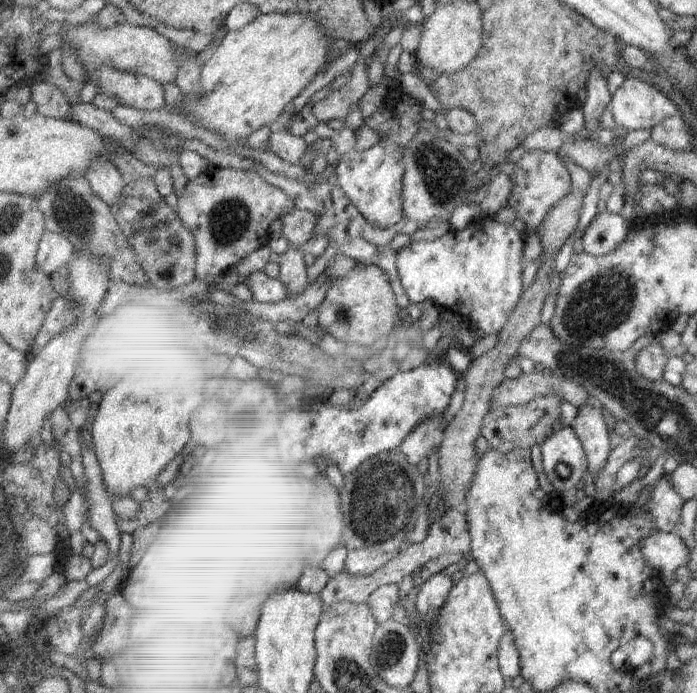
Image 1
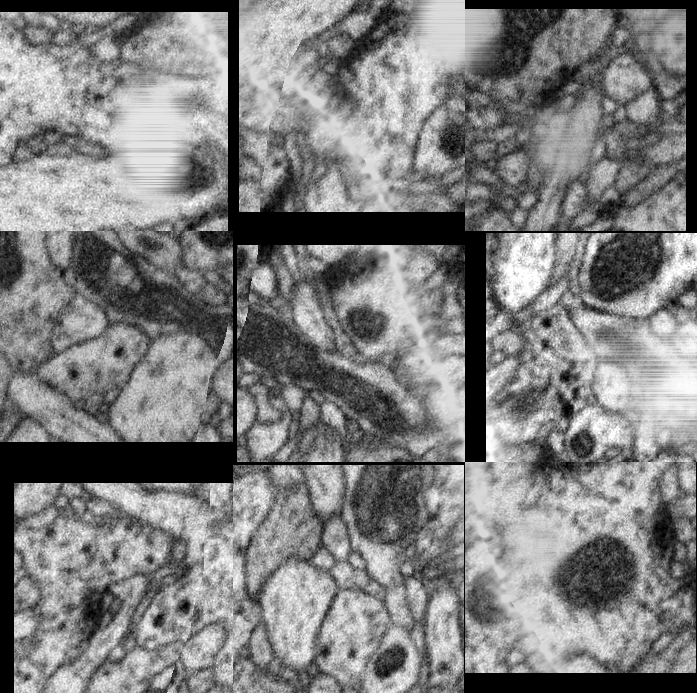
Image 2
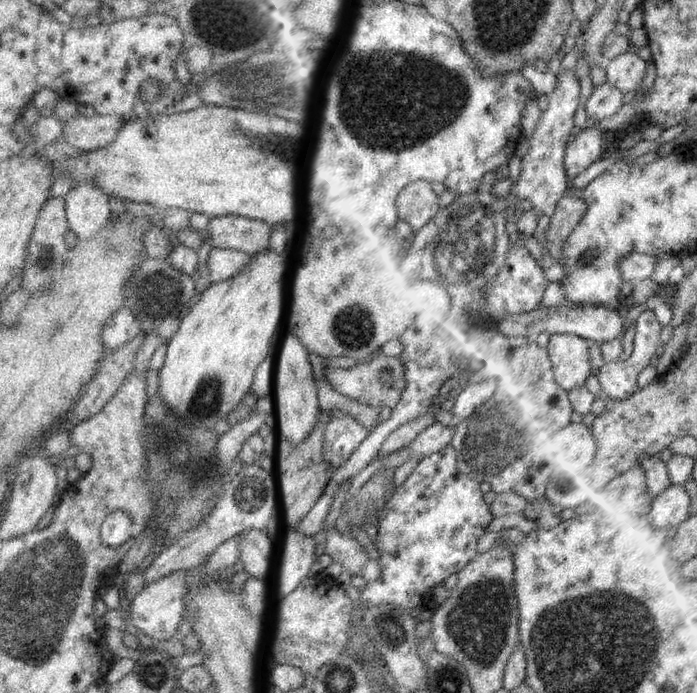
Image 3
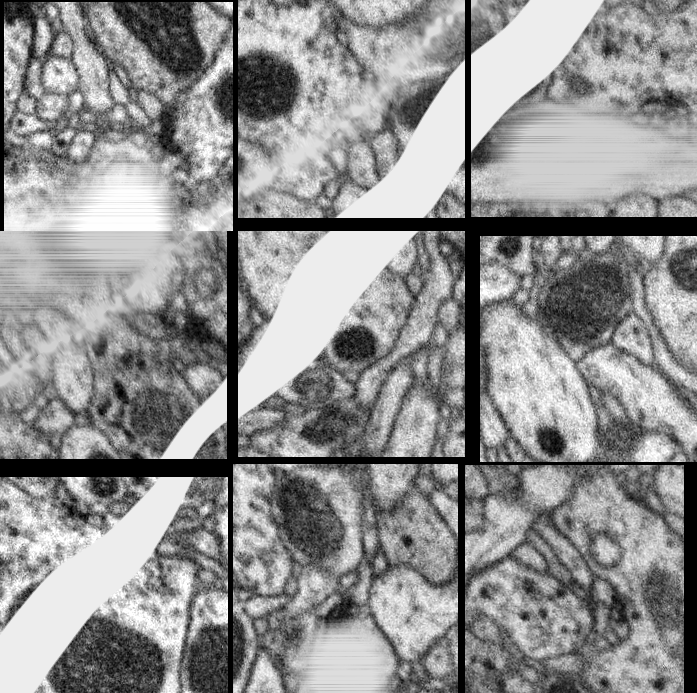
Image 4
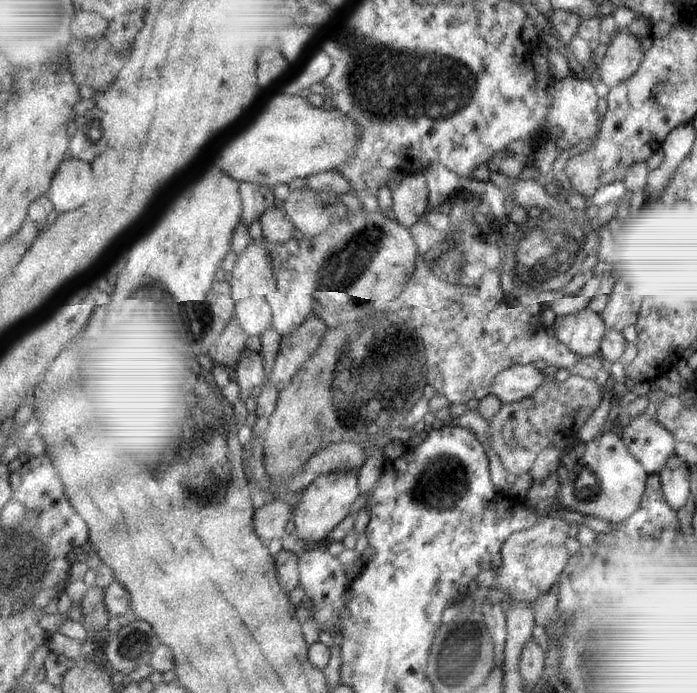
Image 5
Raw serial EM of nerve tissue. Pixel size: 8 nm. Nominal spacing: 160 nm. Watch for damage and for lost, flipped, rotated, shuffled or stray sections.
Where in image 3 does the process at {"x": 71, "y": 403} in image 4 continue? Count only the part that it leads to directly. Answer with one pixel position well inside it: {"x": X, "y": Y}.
{"x": 571, "y": 355}

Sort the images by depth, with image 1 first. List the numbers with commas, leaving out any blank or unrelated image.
1, 2, 4, 3, 5

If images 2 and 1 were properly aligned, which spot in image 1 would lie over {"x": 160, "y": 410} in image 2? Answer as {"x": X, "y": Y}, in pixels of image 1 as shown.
{"x": 160, "y": 401}

